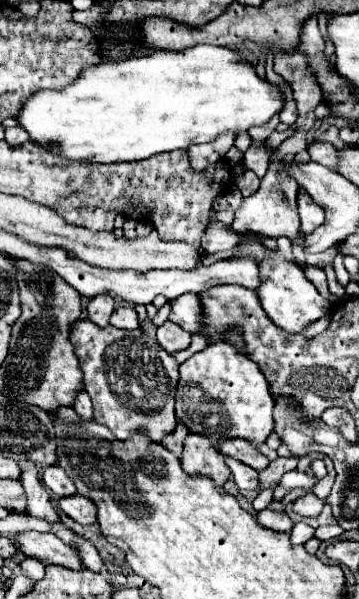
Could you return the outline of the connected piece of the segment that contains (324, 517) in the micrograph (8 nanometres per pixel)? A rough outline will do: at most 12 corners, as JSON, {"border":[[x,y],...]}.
{"border":[[323,506],[317,518],[305,518],[313,528],[335,524],[331,506]]}

